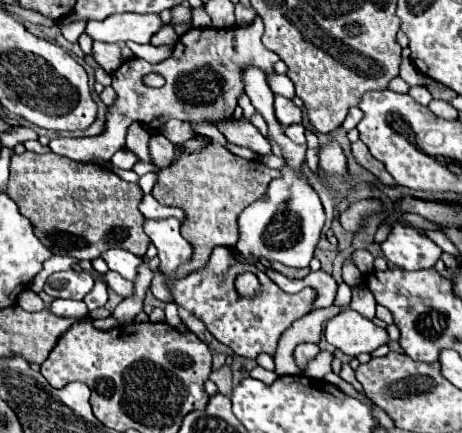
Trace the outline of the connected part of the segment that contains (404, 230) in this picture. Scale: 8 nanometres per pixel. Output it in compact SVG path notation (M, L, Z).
M400 221L392 223L392 229L386 241L380 243L380 249L392 265L404 271L432 269L442 255L442 249L436 243L432 243L418 229Z

